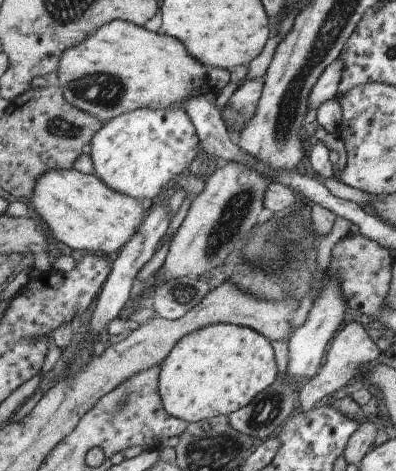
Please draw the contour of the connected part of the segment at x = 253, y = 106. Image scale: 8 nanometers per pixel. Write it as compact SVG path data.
M253 77L244 82L230 97L228 102L220 108L222 119L230 129L234 139L242 135L242 129L258 111L258 105L264 95L265 77Z

